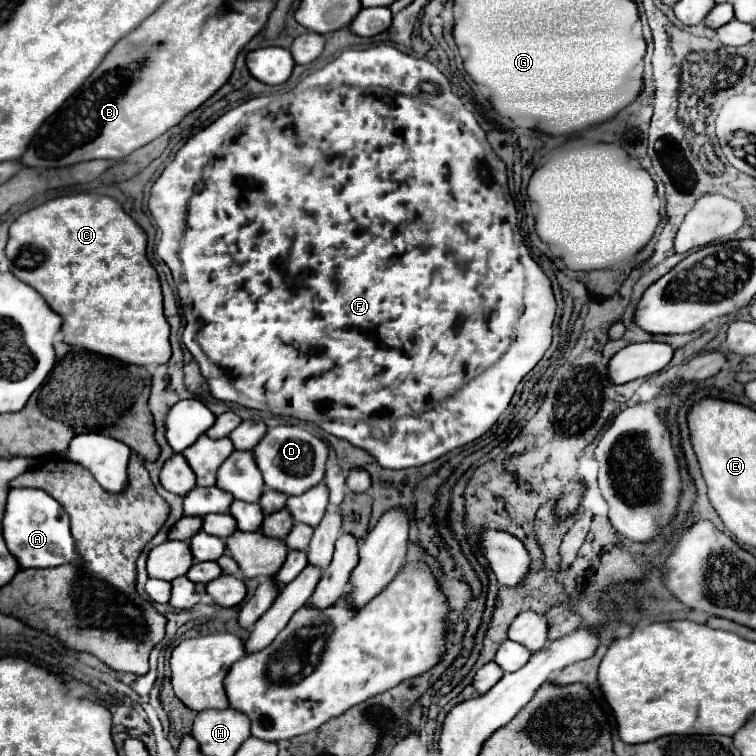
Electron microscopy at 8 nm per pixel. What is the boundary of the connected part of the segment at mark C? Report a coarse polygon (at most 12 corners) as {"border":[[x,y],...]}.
{"border":[[111,196],[9,226],[67,344],[171,358],[147,234]]}

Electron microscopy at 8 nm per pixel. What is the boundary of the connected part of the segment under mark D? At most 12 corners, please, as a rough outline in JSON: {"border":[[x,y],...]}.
{"border":[[299,426],[253,448],[265,486],[299,496],[323,480],[329,450]]}

